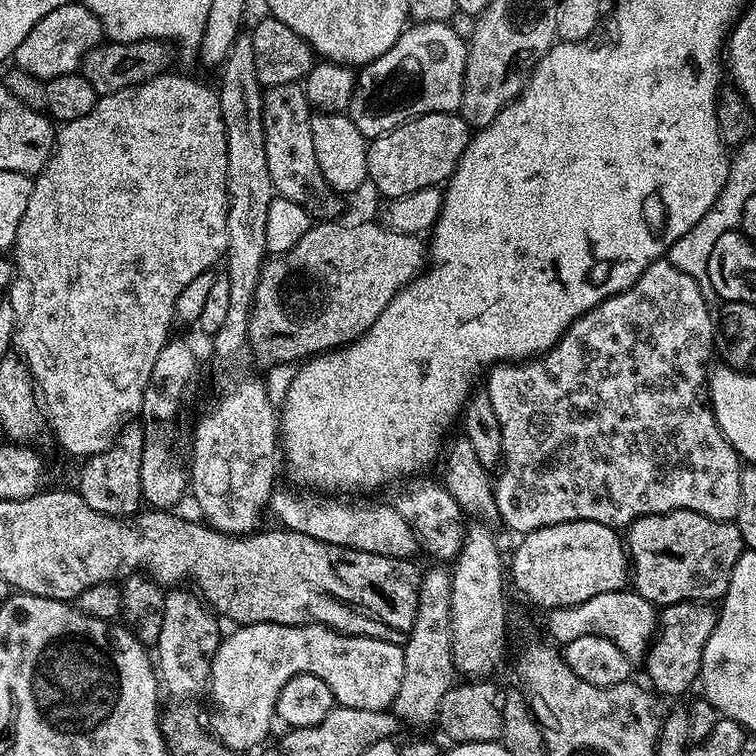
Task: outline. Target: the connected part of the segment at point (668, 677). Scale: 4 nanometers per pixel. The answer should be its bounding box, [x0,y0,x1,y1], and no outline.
[646,602,717,696]

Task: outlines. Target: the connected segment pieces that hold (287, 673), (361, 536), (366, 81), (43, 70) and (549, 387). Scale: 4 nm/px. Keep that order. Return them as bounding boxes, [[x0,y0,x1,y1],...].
[[206,622,404,753],[270,487,418,560],[346,20,467,138],[13,2,104,82],[486,258,742,534]]

